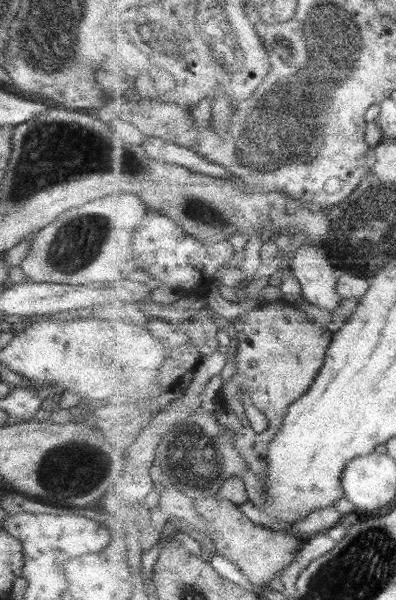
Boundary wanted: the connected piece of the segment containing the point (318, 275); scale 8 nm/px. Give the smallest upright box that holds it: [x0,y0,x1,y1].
[290,243,343,312]

